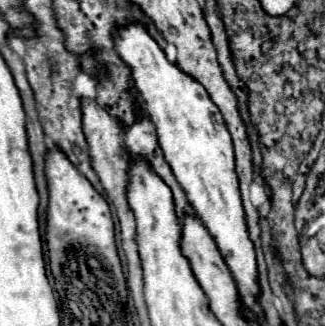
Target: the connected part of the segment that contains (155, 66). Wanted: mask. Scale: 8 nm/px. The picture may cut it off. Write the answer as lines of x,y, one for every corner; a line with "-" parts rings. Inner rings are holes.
129,25
125,29
115,31
115,45
119,57
133,71
135,87
143,99
145,113
157,127
159,145
165,153
165,161
171,165
173,175
185,191
191,209
213,235
233,275
241,303
249,307
249,297
257,303
261,295
257,255
253,241
249,239
247,217
235,171
233,141
225,127
221,111
211,101
201,83
197,83
193,77
185,75
177,65
167,61
165,53
141,25
-
181,117
189,117
189,121
181,123

